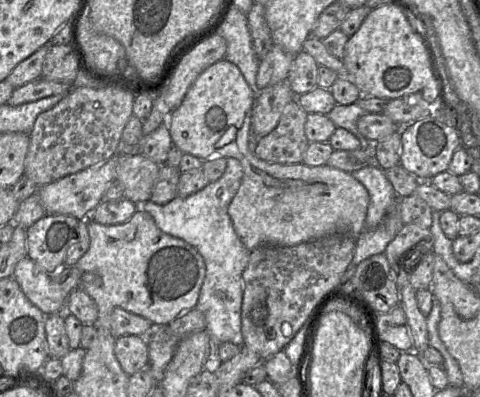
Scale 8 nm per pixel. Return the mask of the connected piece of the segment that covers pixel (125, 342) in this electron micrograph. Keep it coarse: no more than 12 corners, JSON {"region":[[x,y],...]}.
{"region":[[145,337],[116,338],[114,353],[128,376],[148,366]]}

